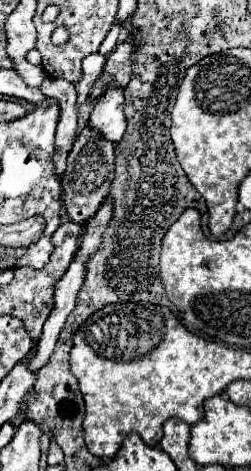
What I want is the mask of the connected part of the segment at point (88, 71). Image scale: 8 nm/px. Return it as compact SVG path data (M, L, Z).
M91 53L83 59L83 77L81 81L75 85L77 87L77 97L79 97L79 105L89 97L89 91L93 87L93 83L101 77L103 73L103 65L105 65L105 55L101 53Z

